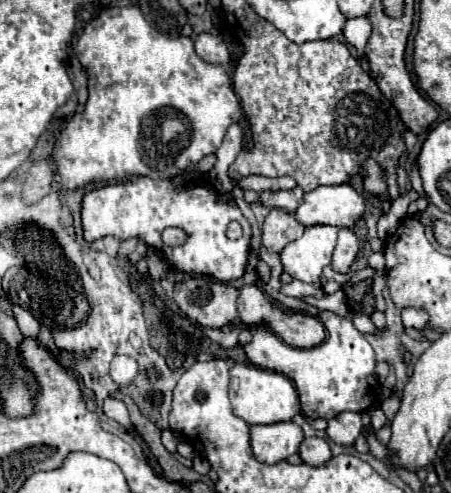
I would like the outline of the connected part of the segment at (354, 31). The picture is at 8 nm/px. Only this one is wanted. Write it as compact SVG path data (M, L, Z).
M356 17L356 19L348 19L346 21L346 29L344 29L344 37L348 43L352 43L357 50L359 62L365 57L364 45L370 37L370 23L366 21L366 17Z

